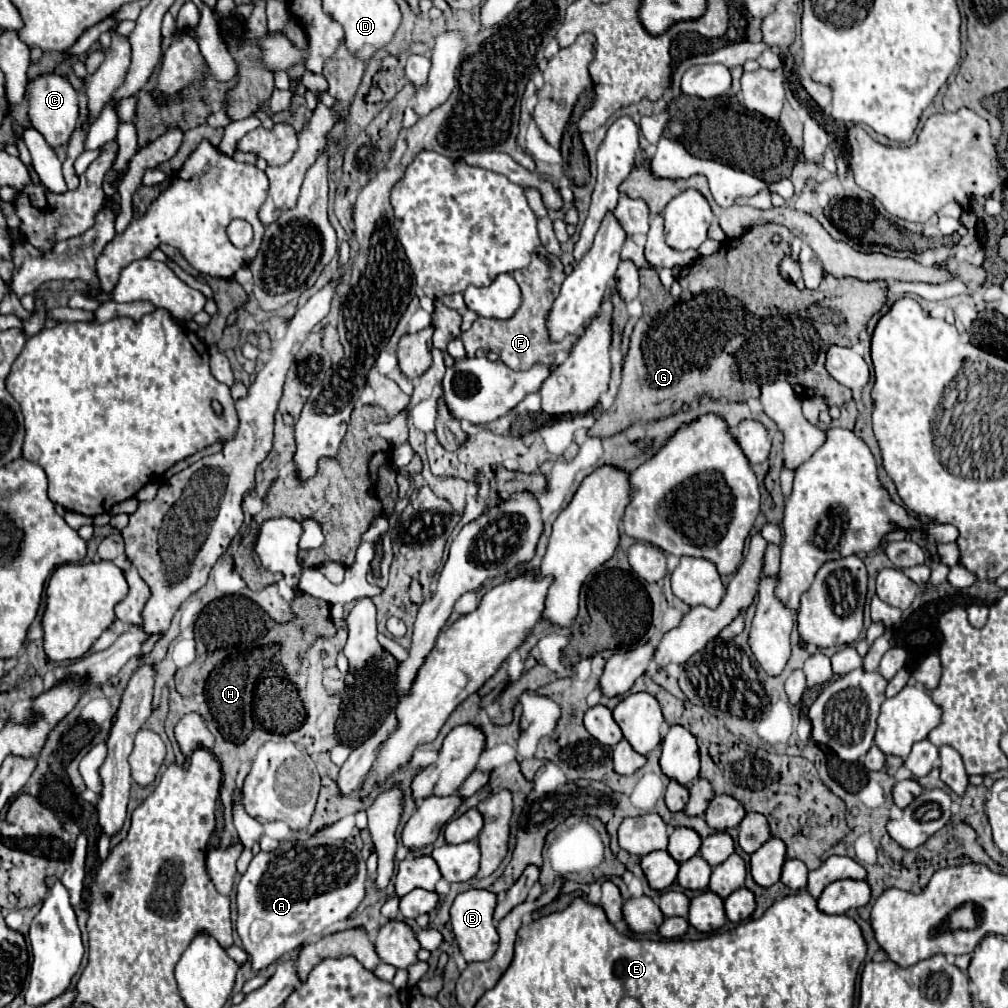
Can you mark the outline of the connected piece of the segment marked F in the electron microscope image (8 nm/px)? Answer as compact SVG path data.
M539 245L539 247L533 251L533 255L531 255L531 263L529 263L527 267L523 267L523 269L513 271L511 275L513 275L513 279L517 281L517 285L521 287L521 293L523 293L521 307L515 311L515 315L513 315L511 319L487 319L487 317L477 317L477 321L473 323L473 327L471 327L469 331L461 333L461 339L463 339L465 349L467 349L467 355L473 357L477 349L493 351L493 353L497 353L497 355L501 357L501 361L503 361L507 367L511 367L511 369L515 369L515 371L527 371L527 369L531 369L533 365L539 365L539 363L543 363L543 365L559 365L563 363L563 361L569 357L575 339L578 339L578 337L584 333L585 327L588 325L588 323L586 323L582 327L582 333L569 335L569 337L565 337L561 343L545 343L545 311L549 311L549 307L553 305L553 299L557 297L557 291L559 291L559 287L561 287L561 281L565 280L563 263L559 261L559 257L551 255L543 245Z

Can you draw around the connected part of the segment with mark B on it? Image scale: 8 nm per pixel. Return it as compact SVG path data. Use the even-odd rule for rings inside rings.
M467 889L467 891L459 893L455 897L455 901L453 901L453 907L451 907L451 929L453 929L455 941L459 943L461 955L465 957L467 963L487 961L497 951L499 935L497 935L497 929L495 929L495 923L493 923L495 901L497 901L497 895L487 891L487 889Z

